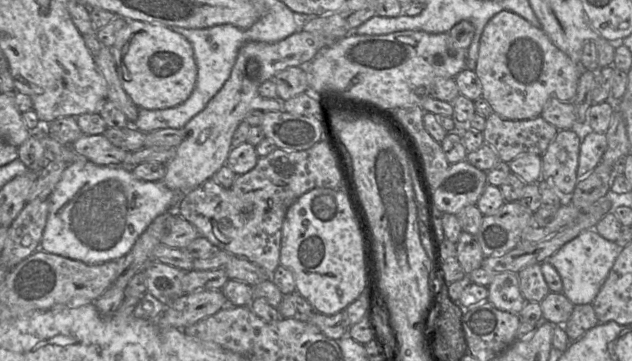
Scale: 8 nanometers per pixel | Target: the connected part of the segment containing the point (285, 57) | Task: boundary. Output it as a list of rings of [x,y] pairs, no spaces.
[[[301,29],[276,43],[244,44],[237,54],[225,84],[206,107],[183,127],[184,138],[176,148],[175,157],[166,164],[166,174],[162,182],[180,195],[212,178],[222,166],[226,165],[232,149],[233,134],[249,112],[284,111],[282,107],[284,101],[260,96],[258,92],[260,85],[286,68],[305,67],[320,50],[330,45],[330,40],[323,35]]]

